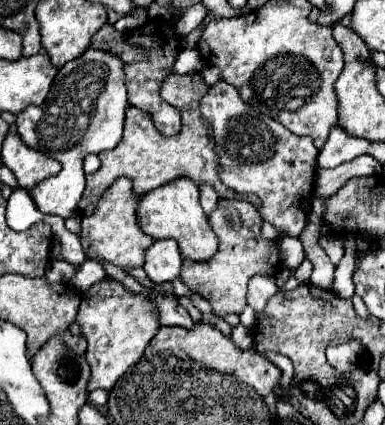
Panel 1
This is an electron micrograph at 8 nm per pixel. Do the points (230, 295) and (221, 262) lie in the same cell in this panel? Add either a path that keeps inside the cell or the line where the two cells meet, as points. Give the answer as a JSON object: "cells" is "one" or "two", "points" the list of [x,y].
{"cells":"one","points":[[233,291]]}

